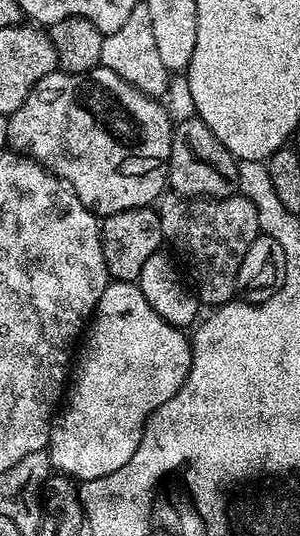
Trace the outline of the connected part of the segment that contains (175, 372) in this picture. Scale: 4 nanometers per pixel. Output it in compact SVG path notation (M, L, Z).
M111 281L105 287L73 365L75 386L66 394L67 410L54 418L51 427L52 470L82 483L109 475L133 459L147 418L187 382L191 343L183 333L149 307L138 284Z

